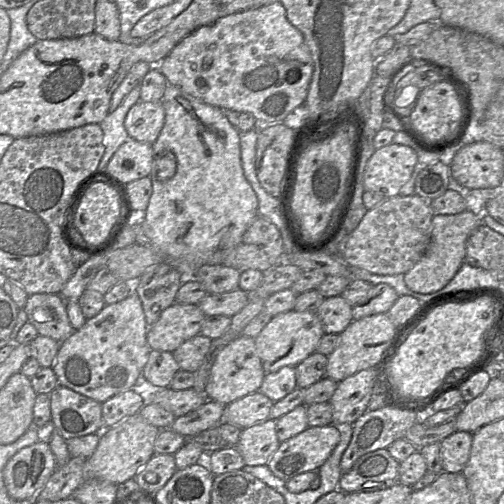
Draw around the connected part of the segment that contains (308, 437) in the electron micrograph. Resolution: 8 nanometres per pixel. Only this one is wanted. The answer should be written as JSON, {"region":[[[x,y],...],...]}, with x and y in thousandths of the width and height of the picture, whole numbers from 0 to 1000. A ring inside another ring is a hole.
{"region":[[[667,843],[611,845],[601,857],[558,877],[530,925],[563,954],[603,937],[629,935],[671,881],[675,861],[677,849]]]}

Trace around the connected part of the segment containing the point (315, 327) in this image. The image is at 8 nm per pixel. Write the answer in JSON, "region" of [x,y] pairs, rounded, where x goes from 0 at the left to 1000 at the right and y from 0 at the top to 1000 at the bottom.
{"region":[[[575,615],[540,629],[504,673],[508,700],[526,740],[548,738],[565,726],[587,728],[627,696],[643,663],[637,637],[625,619]]]}

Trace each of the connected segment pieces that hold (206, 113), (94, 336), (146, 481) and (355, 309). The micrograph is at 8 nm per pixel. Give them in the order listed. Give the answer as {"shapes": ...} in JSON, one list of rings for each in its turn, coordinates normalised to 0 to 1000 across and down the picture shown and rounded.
{"shapes":[[[[331,167],[319,204],[327,240],[302,286],[304,321],[296,345],[302,387],[280,437],[292,480],[335,514],[421,504],[429,496],[458,492],[476,480],[512,429],[510,389],[488,357],[478,325],[476,260],[456,246],[440,216],[415,208],[349,171]]],[[[272,583],[208,605],[187,629],[141,667],[119,679],[105,722],[115,764],[187,792],[198,800],[222,786],[260,774],[300,696],[292,683],[294,645]]],[[[304,901],[266,950],[284,976],[308,980],[351,935],[345,905]]],[[[768,563],[738,567],[726,587],[698,609],[698,631],[710,635],[744,623],[766,623],[790,589],[788,579]]]]}

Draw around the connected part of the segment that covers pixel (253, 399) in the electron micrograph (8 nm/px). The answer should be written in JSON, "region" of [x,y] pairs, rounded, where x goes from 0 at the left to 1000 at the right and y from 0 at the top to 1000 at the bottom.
{"region":[[[516,776],[502,778],[446,804],[438,839],[452,839],[476,851],[498,847],[534,831],[542,800]]]}

